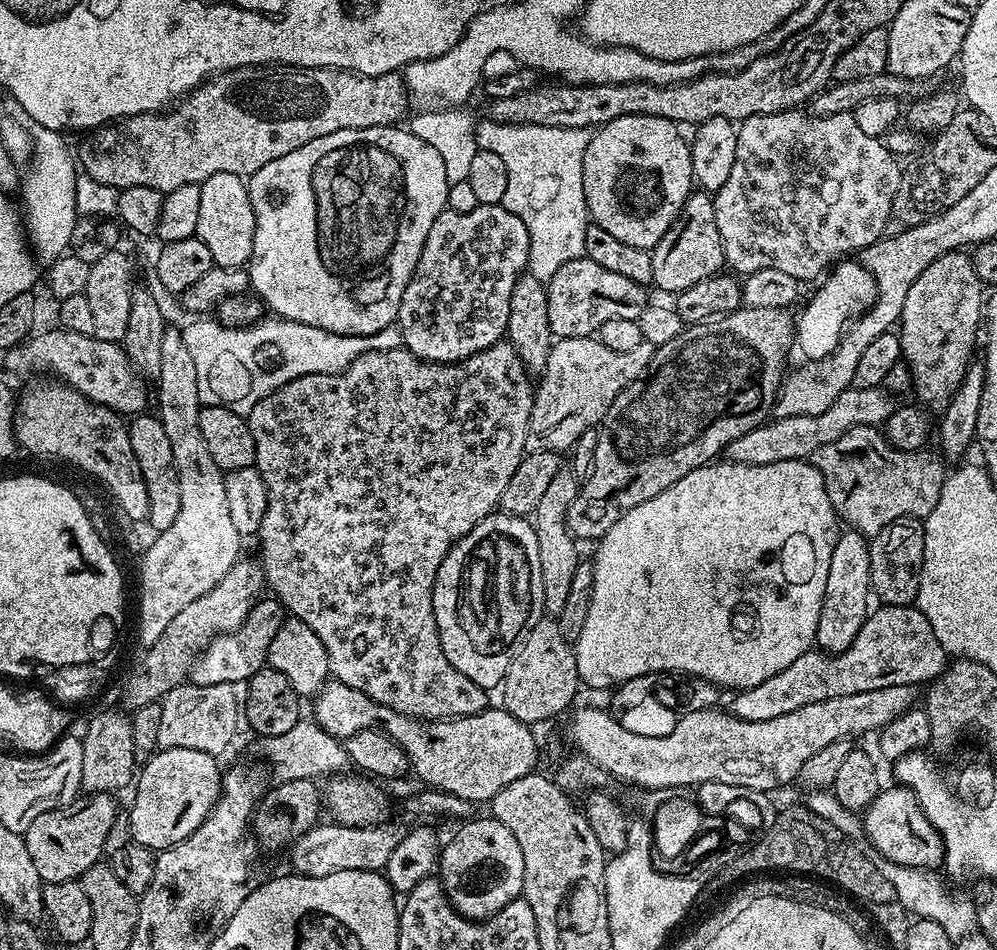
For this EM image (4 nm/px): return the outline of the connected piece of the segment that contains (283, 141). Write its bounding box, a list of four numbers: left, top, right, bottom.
[78,64,410,193]

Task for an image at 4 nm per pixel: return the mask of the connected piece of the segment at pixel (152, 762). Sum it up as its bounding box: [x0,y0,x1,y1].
[128,748,222,850]

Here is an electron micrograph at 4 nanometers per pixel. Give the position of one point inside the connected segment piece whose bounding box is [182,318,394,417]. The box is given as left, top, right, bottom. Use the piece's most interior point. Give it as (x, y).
(237, 367)

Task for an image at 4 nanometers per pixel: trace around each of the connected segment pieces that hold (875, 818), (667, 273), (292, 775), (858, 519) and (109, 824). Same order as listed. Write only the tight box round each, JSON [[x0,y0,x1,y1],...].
[[862,786,944,870],[651,190,726,294],[256,718,351,784],[810,426,946,538],[22,792,116,884]]

